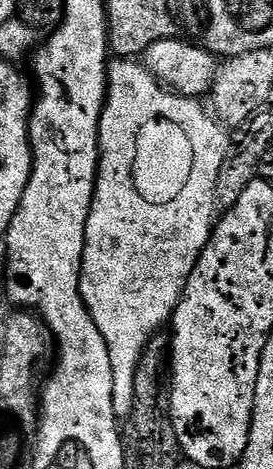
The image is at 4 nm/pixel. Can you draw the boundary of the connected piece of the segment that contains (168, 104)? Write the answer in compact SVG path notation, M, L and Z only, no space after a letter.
M115 60L110 63L107 76L107 102L103 106L103 115L99 121L99 178L95 181L95 195L89 212L89 220L85 228L85 248L83 249L83 263L81 264L81 280L79 291L85 300L87 310L93 316L93 324L97 324L97 332L105 336L105 344L109 348L109 364L113 366L113 408L120 419L130 419L133 412L133 404L137 396L137 368L141 364L141 356L147 351L151 339L160 333L159 325L170 323L177 304L183 295L185 284L201 256L201 252L211 241L211 231L217 221L217 207L215 205L215 189L217 184L209 184L203 180L203 186L191 186L191 194L187 190L187 200L181 204L167 204L173 202L173 198L181 192L179 190L179 160L187 160L183 166L189 166L189 152L183 156L185 140L177 128L165 128L163 124L157 124L159 120L153 120L155 114L165 110L201 110L200 103L194 98L183 97L180 94L164 88L161 83L146 69L143 64L135 60Z

